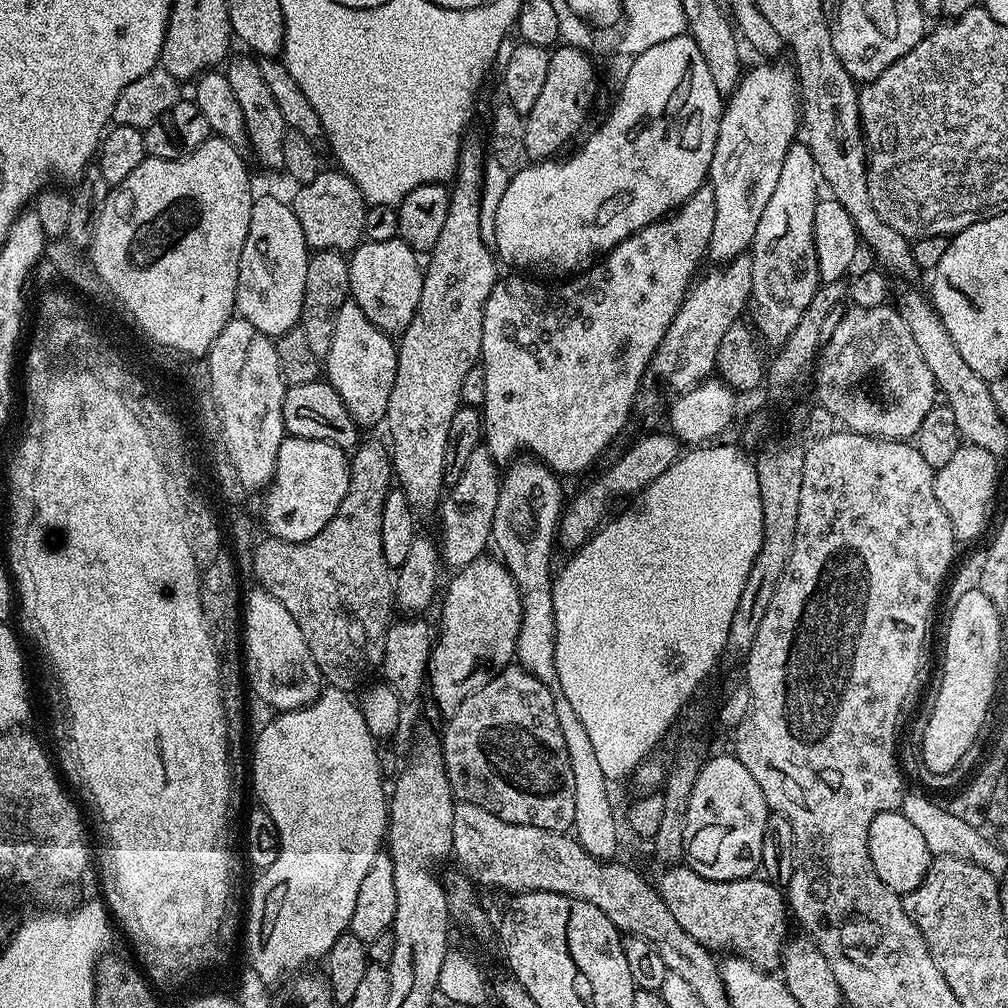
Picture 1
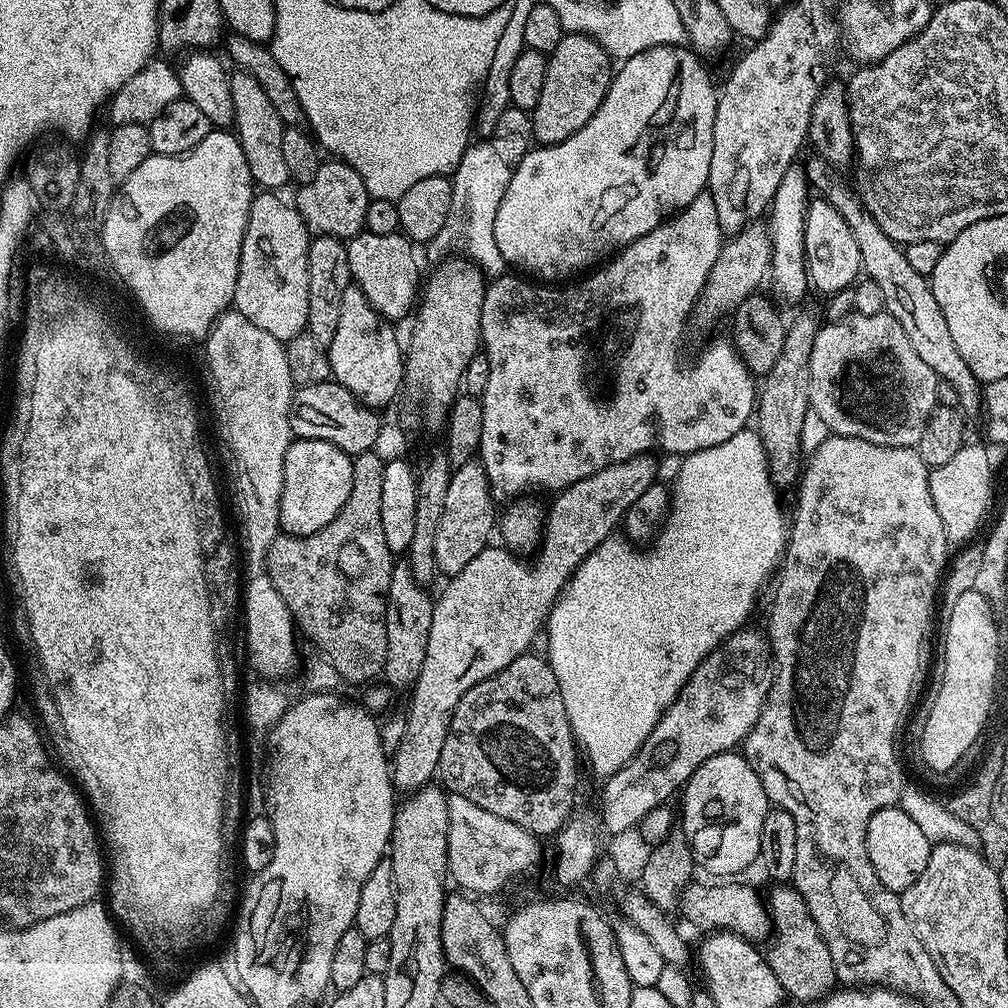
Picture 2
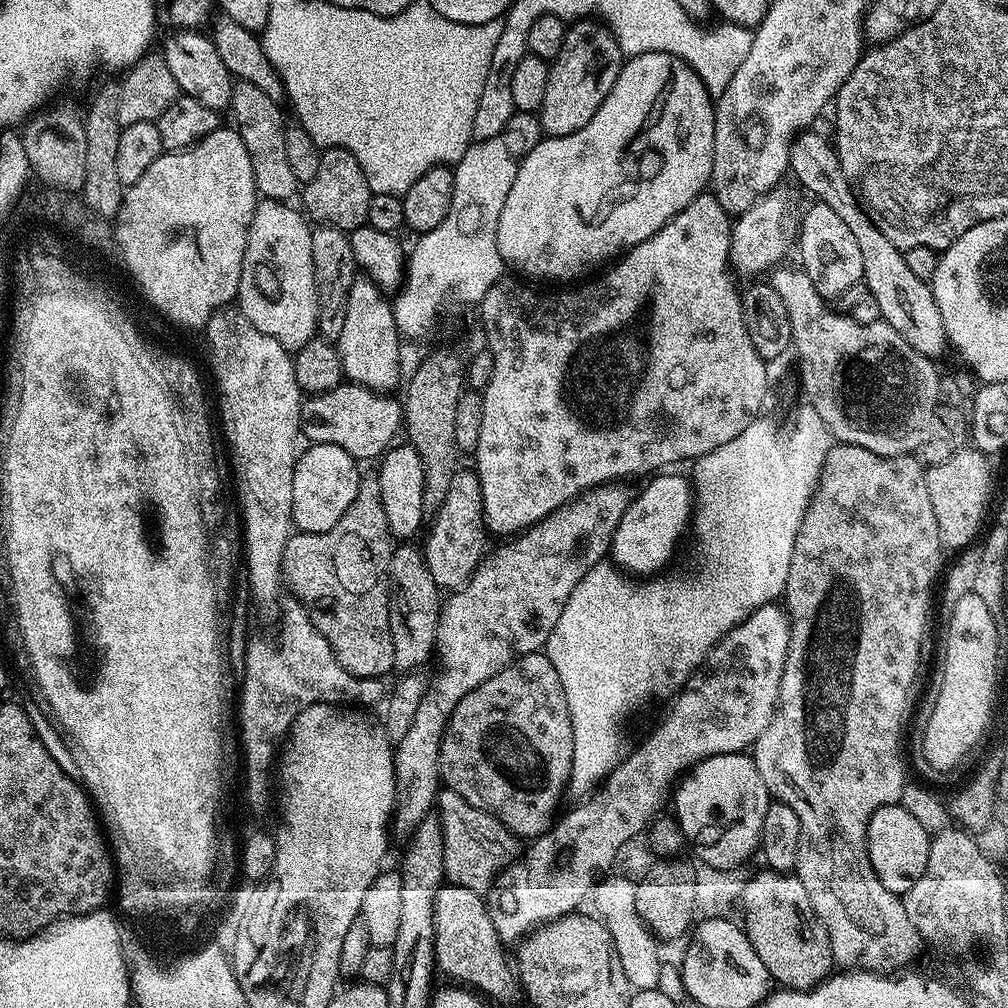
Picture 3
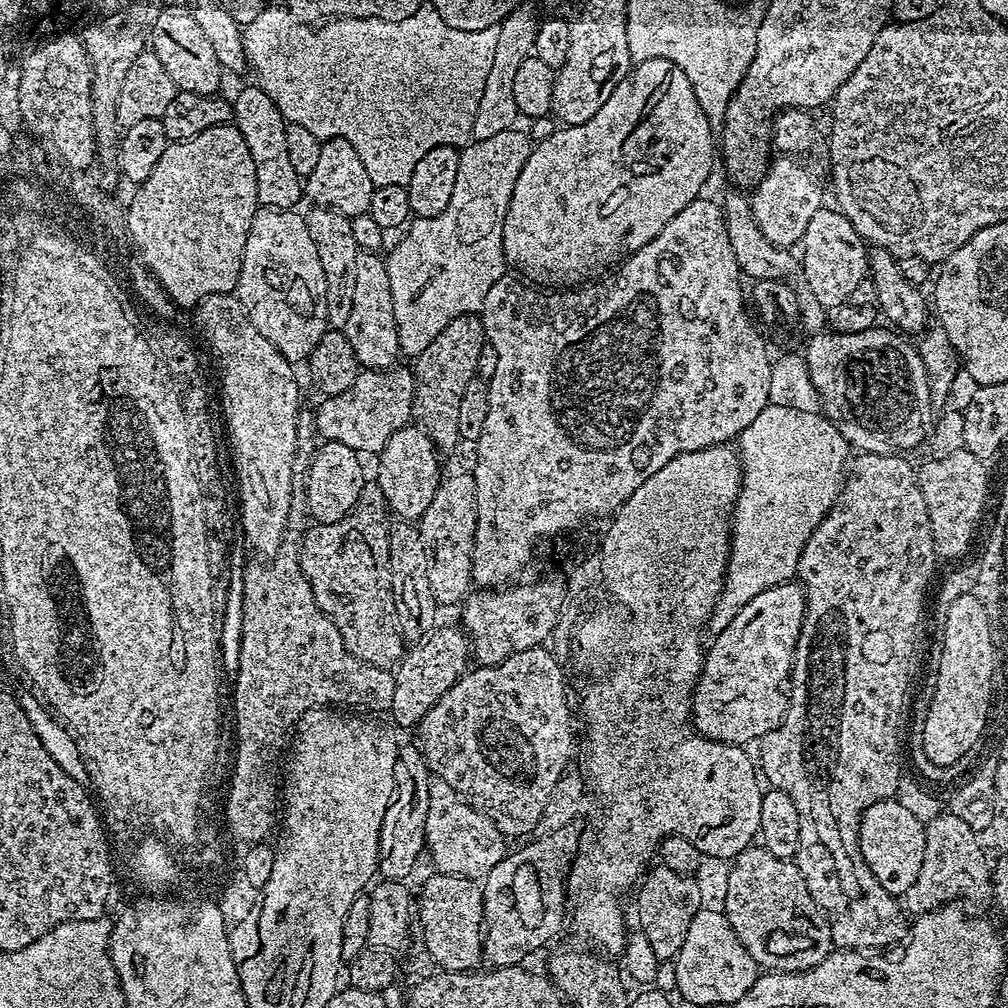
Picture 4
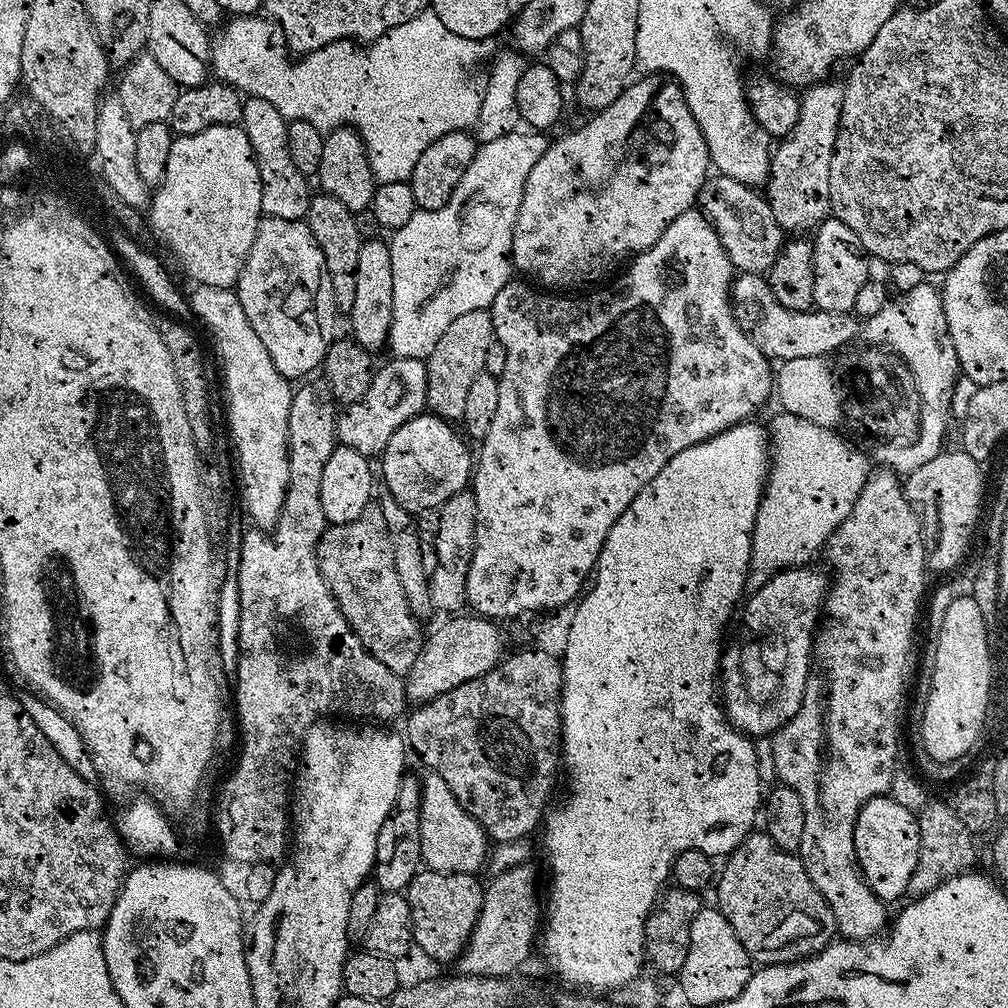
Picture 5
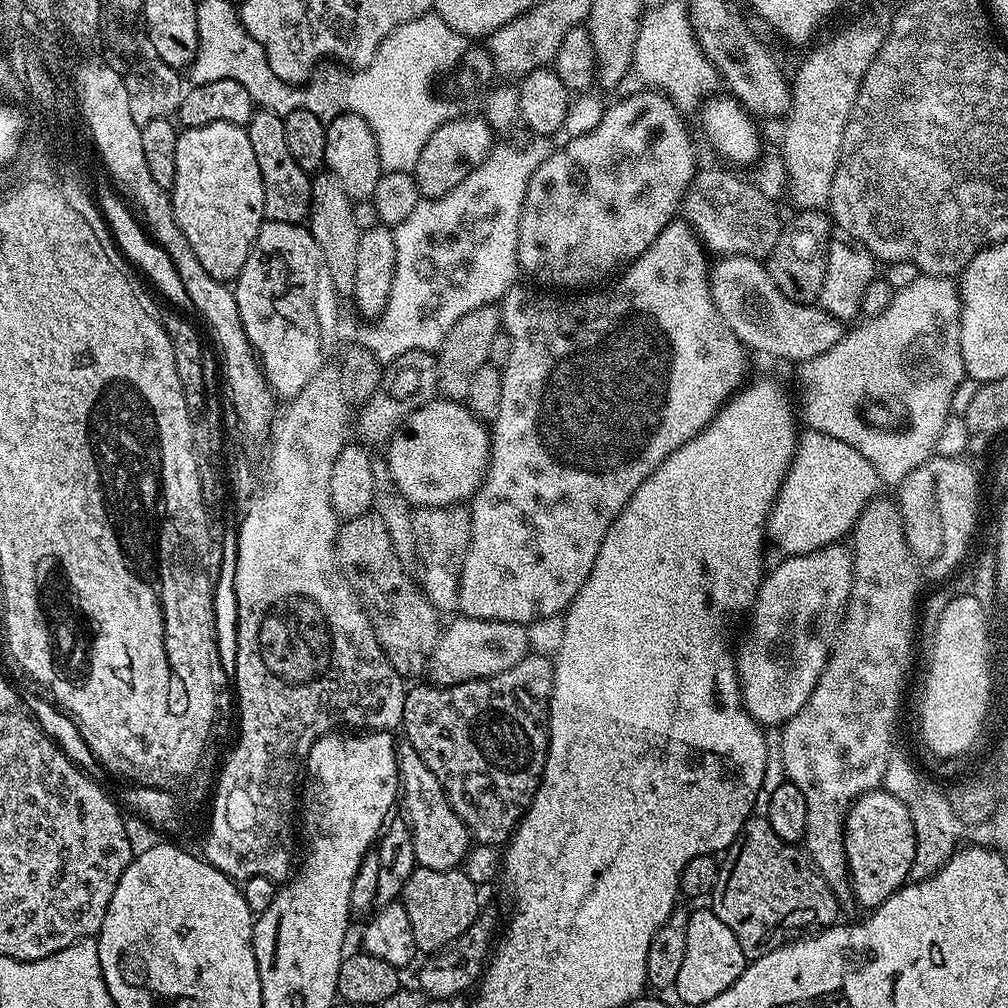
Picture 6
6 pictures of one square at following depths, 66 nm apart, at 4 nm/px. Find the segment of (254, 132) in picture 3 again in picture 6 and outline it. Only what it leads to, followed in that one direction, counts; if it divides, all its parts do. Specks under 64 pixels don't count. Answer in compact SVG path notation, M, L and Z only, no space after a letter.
M265 108L253 112L246 126L250 146L254 149L254 158L258 158L258 170L262 174L264 191L264 218L274 222L299 224L307 221L308 211L312 205L312 181L309 173L294 162L290 149L286 146L286 126L284 117Z

